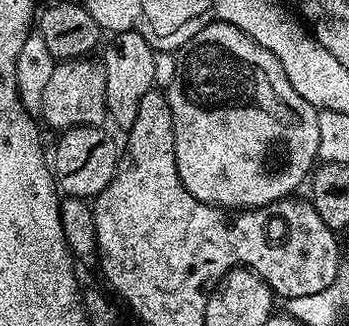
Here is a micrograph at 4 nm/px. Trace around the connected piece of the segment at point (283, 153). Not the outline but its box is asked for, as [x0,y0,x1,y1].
[166,21,320,211]

